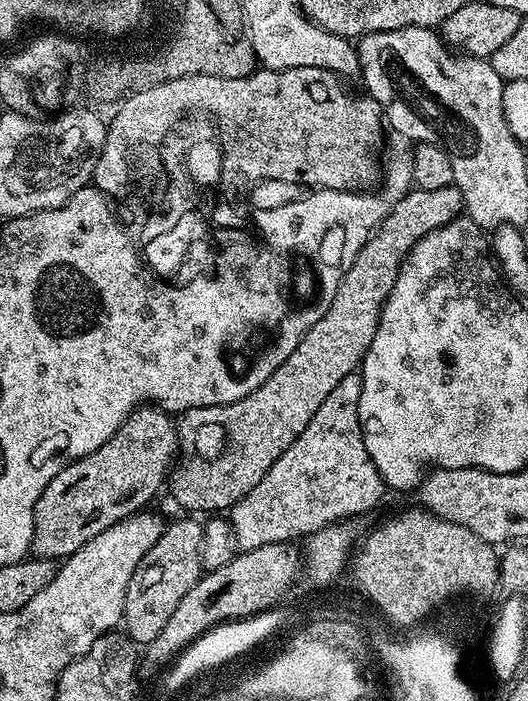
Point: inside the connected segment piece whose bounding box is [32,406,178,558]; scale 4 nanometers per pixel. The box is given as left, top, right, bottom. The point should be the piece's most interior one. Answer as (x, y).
(88, 495)

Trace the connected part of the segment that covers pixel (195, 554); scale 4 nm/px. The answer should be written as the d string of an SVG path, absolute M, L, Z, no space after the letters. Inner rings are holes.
M184 518L165 527L162 538L150 546L142 562L130 578L124 603L122 628L131 640L147 642L158 638L162 626L170 622L170 614L182 602L182 594L199 582L202 575L202 549L204 546L204 525L199 519Z

